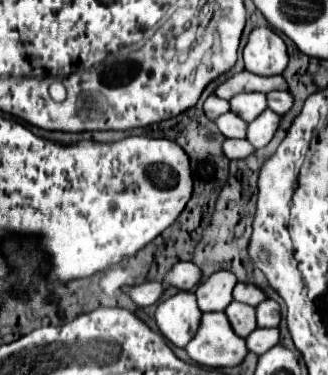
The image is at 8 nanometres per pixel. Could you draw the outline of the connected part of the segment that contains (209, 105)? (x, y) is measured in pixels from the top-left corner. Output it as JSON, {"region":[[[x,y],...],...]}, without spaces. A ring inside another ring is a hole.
{"region":[[[217,95],[207,97],[207,101],[205,101],[205,115],[207,115],[211,121],[215,121],[217,117],[221,117],[221,115],[223,115],[223,113],[227,113],[227,111],[231,111],[229,101],[219,99]]]}

